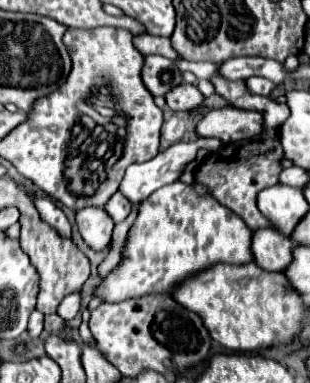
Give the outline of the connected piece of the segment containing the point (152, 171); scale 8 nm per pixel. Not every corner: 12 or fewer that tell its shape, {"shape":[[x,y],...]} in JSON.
{"shape":[[219,138],[177,142],[129,166],[119,190],[139,204],[173,184],[199,148],[223,148]]}

